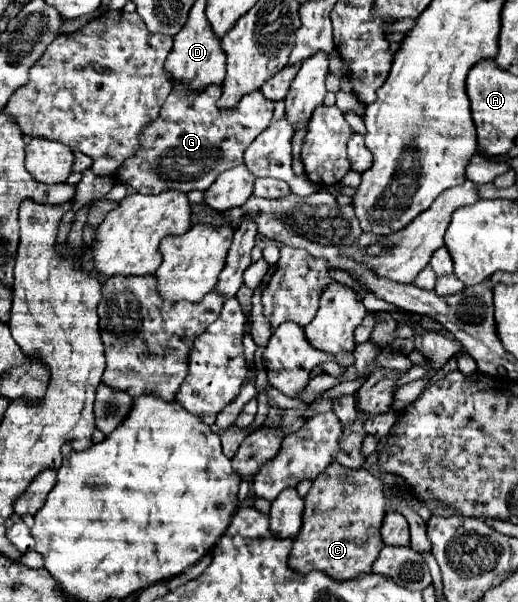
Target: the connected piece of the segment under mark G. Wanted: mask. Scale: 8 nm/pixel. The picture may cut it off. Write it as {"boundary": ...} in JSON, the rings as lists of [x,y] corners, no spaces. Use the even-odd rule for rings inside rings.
{"boundary":[[[175,82],[159,118],[141,132],[141,150],[137,152],[137,158],[125,162],[119,180],[141,194],[159,194],[161,190],[207,190],[217,174],[243,164],[245,148],[273,118],[273,100],[265,98],[261,90],[255,90],[241,98],[235,108],[225,110],[217,106],[219,98],[221,86],[191,90],[189,86]]]}

